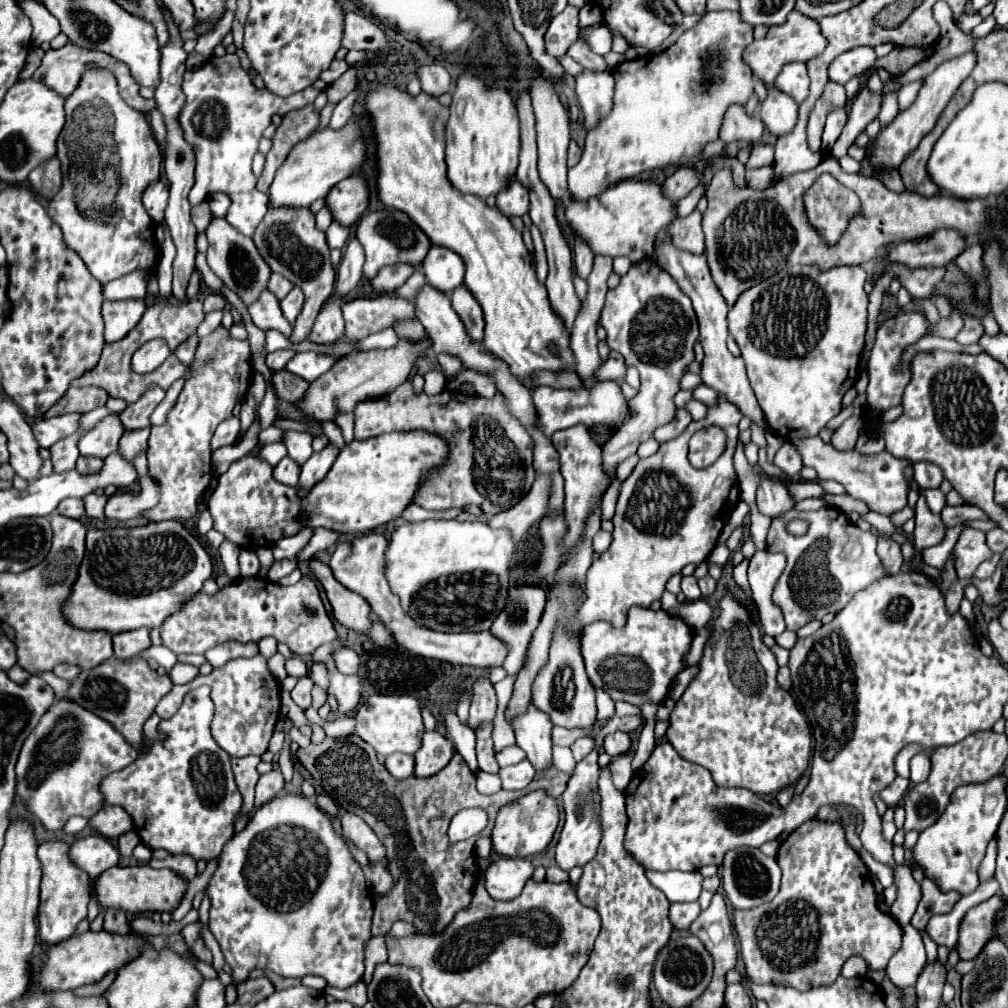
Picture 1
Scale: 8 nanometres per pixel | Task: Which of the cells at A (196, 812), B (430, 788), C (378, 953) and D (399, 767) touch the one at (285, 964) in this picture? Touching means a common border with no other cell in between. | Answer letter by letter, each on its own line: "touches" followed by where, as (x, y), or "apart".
A: touches (225, 844)
B: touches (372, 916)
C: touches (363, 956)
D: apart

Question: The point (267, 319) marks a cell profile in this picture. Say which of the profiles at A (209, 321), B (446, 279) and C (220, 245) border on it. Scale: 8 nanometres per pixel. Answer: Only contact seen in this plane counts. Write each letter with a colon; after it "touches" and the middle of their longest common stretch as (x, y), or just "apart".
A: apart
B: apart
C: touches (257, 299)

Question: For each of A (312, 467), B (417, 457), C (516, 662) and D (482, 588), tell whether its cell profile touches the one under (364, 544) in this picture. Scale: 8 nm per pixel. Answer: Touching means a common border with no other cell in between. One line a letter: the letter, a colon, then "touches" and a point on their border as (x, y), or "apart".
A: apart
B: touches (365, 533)
C: touches (503, 644)
D: touches (410, 616)

